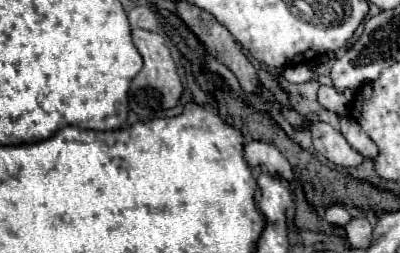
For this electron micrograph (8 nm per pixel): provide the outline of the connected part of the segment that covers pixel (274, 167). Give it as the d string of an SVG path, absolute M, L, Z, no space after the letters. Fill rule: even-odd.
M252 141L248 145L244 145L244 159L248 161L250 167L256 165L264 165L272 175L290 181L294 177L294 171L290 167L290 163L286 161L286 157L272 145L268 143L260 143L260 141Z

